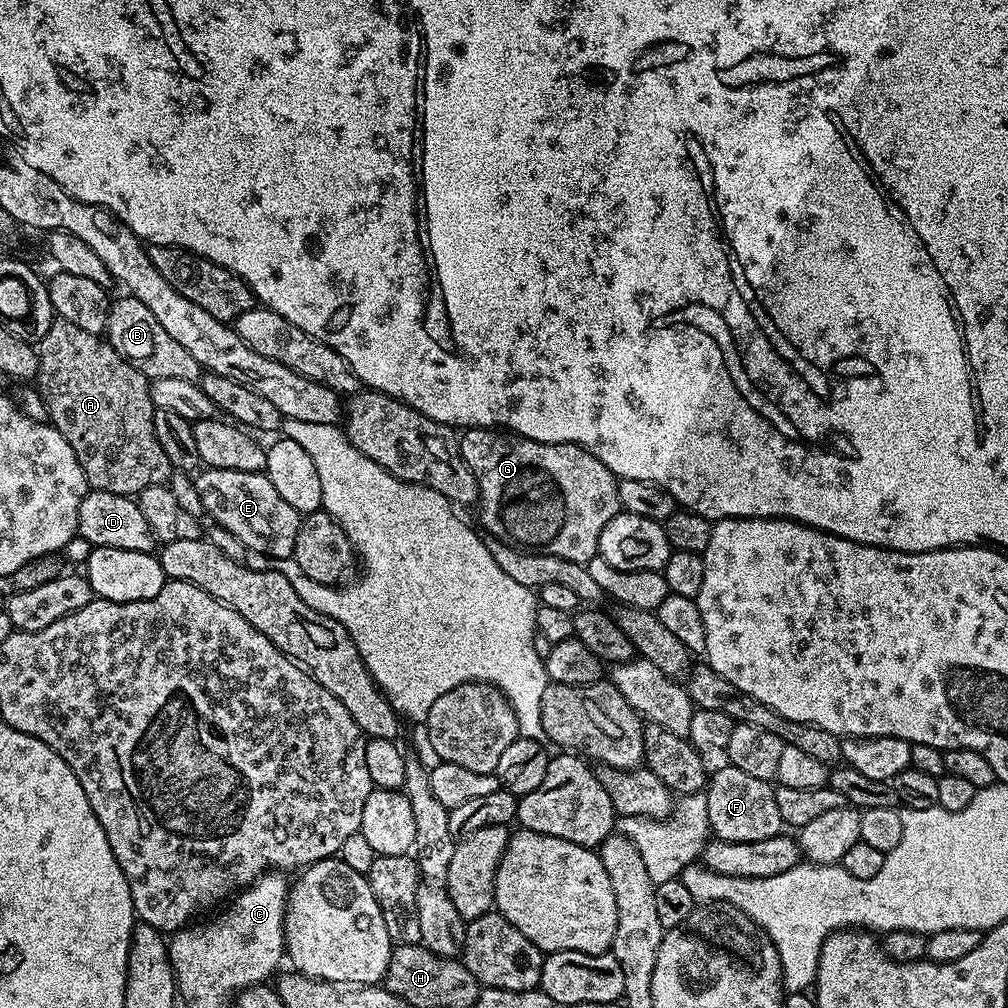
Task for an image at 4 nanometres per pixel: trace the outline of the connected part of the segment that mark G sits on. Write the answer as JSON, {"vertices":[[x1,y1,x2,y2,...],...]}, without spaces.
{"vertices":[[465,428,458,439,462,458,478,482,479,527,485,533,488,531,491,539,511,542,529,552,554,554,554,558,566,558,566,562,585,566,598,555,598,538,602,538,606,522,622,509,617,476,601,460,594,458,594,454,577,444,538,442,496,428]]}

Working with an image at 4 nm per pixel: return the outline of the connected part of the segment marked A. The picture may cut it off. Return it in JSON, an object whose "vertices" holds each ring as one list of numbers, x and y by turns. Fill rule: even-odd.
{"vertices":[[59,318,53,319,50,330,46,330,46,334,38,341,38,351,40,361,38,362,38,374,34,381,35,387,44,400,44,405,48,408,48,420,52,427,60,431,62,438,66,438,66,442,70,442,70,446,86,474,89,489,135,497,142,490,146,490,155,484,168,484,169,477,172,476,174,469,170,458,166,458,166,450,162,450,162,446,154,434,154,414,157,408,153,406,150,398,150,381,148,377,144,376,134,366,130,366,130,362,126,358,122,358,122,354,118,354,118,350,114,350,114,346,109,344,103,335,86,334,86,330,78,330,78,326]]}

